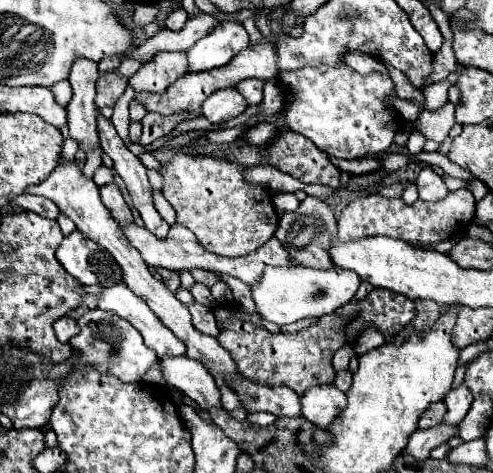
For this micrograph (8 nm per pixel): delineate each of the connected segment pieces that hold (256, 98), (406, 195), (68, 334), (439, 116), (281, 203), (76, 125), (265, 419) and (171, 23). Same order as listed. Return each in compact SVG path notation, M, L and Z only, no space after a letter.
M246 79L242 83L238 83L238 93L246 99L248 105L258 105L262 101L262 87L264 87L264 81L260 79Z
M400 181L400 183L402 183L402 187L404 187L404 191L402 191L402 199L404 199L404 203L412 205L412 203L419 198L416 183L412 183L412 181Z
M60 317L56 323L54 323L54 331L56 331L56 337L62 341L62 343L68 343L76 333L78 333L78 325L74 319L70 317Z
M446 103L438 113L436 111L422 111L422 115L416 121L422 129L422 135L426 139L438 141L442 145L442 141L448 137L448 131L452 129L452 125L456 123L455 105Z
M282 193L282 195L274 195L272 197L272 203L278 211L296 211L300 201L296 199L294 193Z
M76 59L70 69L70 85L74 89L72 101L68 103L68 129L70 137L80 143L80 149L88 151L98 147L96 131L96 79L98 63L90 59Z
M258 412L251 413L247 415L247 421L254 424L265 427L273 424L276 421L277 417L269 412Z
M178 7L174 13L170 13L170 17L166 19L166 27L172 31L180 31L186 25L186 11L182 7Z

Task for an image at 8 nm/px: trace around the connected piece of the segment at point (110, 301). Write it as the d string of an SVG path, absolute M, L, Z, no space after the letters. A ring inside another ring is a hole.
M118 283L112 287L102 287L98 295L98 309L118 313L128 319L144 337L144 343L156 351L158 357L168 355L184 355L184 343L150 311L144 299L138 299L126 283Z

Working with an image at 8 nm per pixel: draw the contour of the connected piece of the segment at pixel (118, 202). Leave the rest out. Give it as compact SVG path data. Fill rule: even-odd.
M114 183L102 185L100 187L100 197L102 197L102 203L106 205L106 209L112 213L112 217L116 221L124 221L124 223L130 223L132 221L132 211L128 209L126 201L122 199L120 189Z

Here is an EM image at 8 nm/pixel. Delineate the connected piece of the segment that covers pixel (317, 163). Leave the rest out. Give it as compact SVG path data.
M288 131L278 137L266 151L266 157L274 167L292 177L300 179L302 183L320 183L332 189L338 187L340 171L328 161L328 155L314 147L310 139Z

